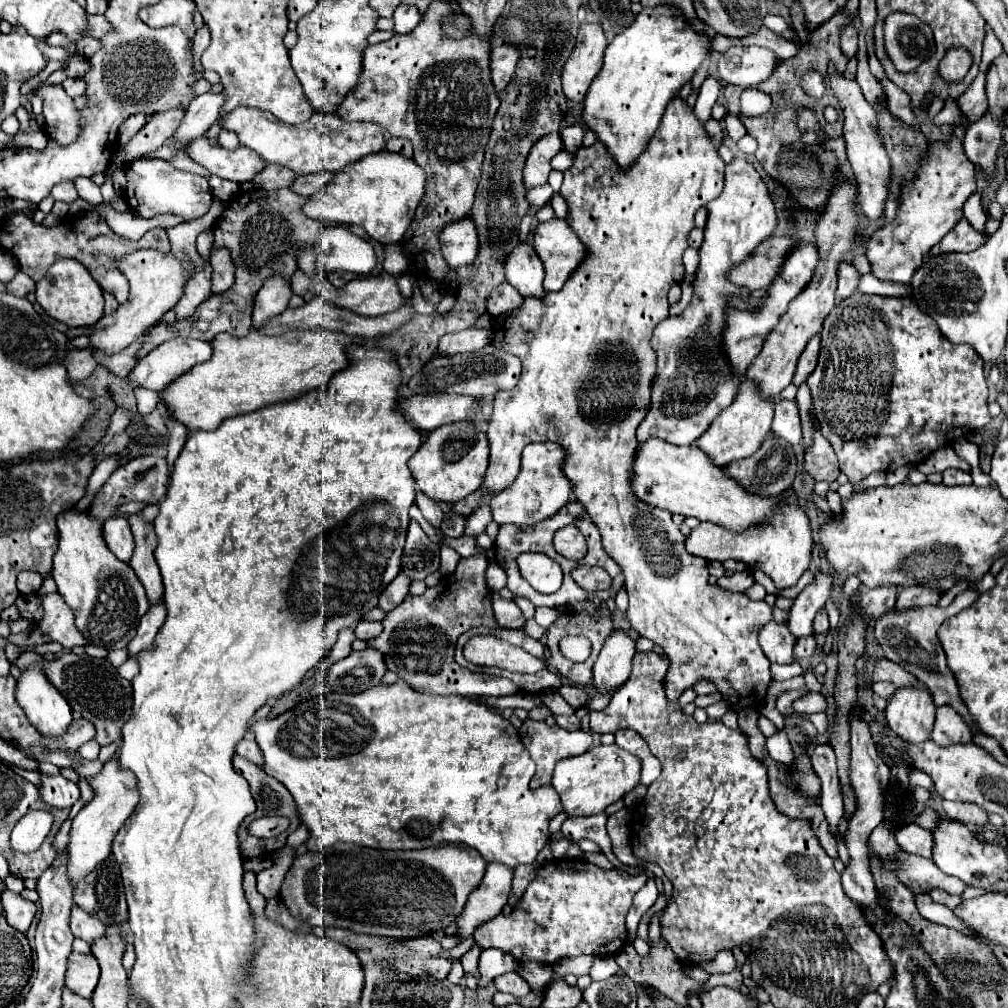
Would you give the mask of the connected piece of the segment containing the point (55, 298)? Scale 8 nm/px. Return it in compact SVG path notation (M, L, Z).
M57 260L37 282L35 296L51 318L67 324L69 328L91 326L103 316L103 290L77 260Z

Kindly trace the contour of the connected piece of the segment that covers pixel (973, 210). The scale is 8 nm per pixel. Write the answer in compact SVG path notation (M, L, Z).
M971 194L965 202L965 218L969 220L969 224L973 228L979 228L983 232L983 224L987 222L987 214L985 210L981 208L981 196L979 194Z

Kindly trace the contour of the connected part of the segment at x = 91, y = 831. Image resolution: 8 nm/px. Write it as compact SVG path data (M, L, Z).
M115 758L105 762L103 770L91 778L91 788L95 792L95 798L73 818L69 832L67 876L73 888L79 888L81 880L93 872L97 864L105 862L111 856L111 846L119 828L125 824L125 820L135 810L135 804L139 802L139 792L135 792L135 776L131 776L131 772L123 772Z

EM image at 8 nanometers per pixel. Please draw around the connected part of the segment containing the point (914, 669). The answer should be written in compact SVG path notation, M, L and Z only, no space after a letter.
M965 590L961 592L947 608L939 608L939 606L923 606L923 608L907 608L907 610L893 610L893 612L885 612L883 616L879 616L875 620L875 638L883 650L883 656L895 664L899 664L901 668L905 668L907 672L911 672L917 680L923 680L923 684L927 684L929 692L933 692L933 702L937 706L941 704L951 704L959 714L965 716L967 722L973 722L967 708L963 706L961 698L959 698L959 690L957 690L957 682L951 674L951 670L947 668L945 662L945 652L939 644L937 638L937 630L939 626L959 614L963 608L967 608L973 600L977 598L977 592L973 590Z

